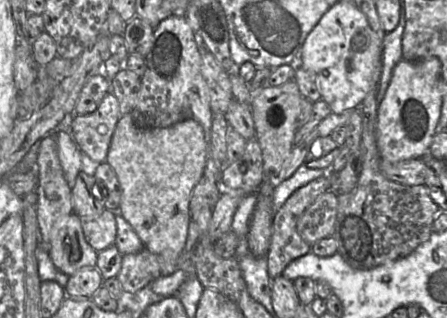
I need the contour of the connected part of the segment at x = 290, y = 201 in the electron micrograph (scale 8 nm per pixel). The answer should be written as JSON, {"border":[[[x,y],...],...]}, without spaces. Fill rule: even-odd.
{"border":[[[326,175],[318,177],[296,190],[285,201],[281,208],[275,212],[272,224],[272,236],[267,253],[267,271],[271,279],[282,275],[284,269],[291,261],[311,251],[311,245],[306,243],[297,232],[297,219],[319,195],[329,190],[332,190],[332,184],[329,177]]]}

